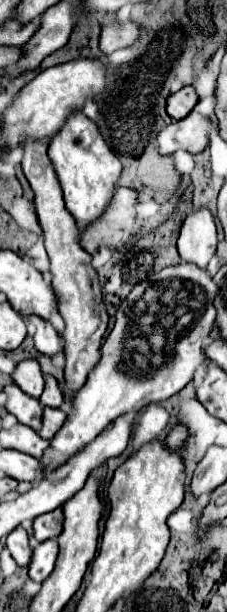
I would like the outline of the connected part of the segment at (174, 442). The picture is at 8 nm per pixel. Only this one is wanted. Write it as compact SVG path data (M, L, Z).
M175 426L175 428L169 432L169 436L167 436L165 442L167 442L167 446L169 446L171 450L181 450L187 436L189 436L189 432L187 432L185 426Z

